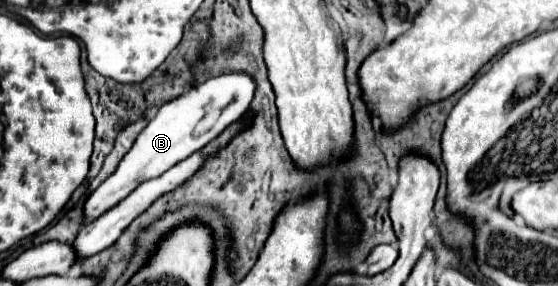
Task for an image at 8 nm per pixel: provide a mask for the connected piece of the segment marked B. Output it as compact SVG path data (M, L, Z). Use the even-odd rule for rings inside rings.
M221 73L189 87L179 97L161 105L155 117L147 123L147 127L137 135L133 147L123 157L117 171L89 195L89 199L85 201L85 219L91 221L103 215L123 197L127 197L129 191L133 191L139 183L159 177L175 163L187 159L191 151L205 147L211 139L215 139L215 135L219 135L227 125L231 125L249 109L255 89L257 83L249 73Z

